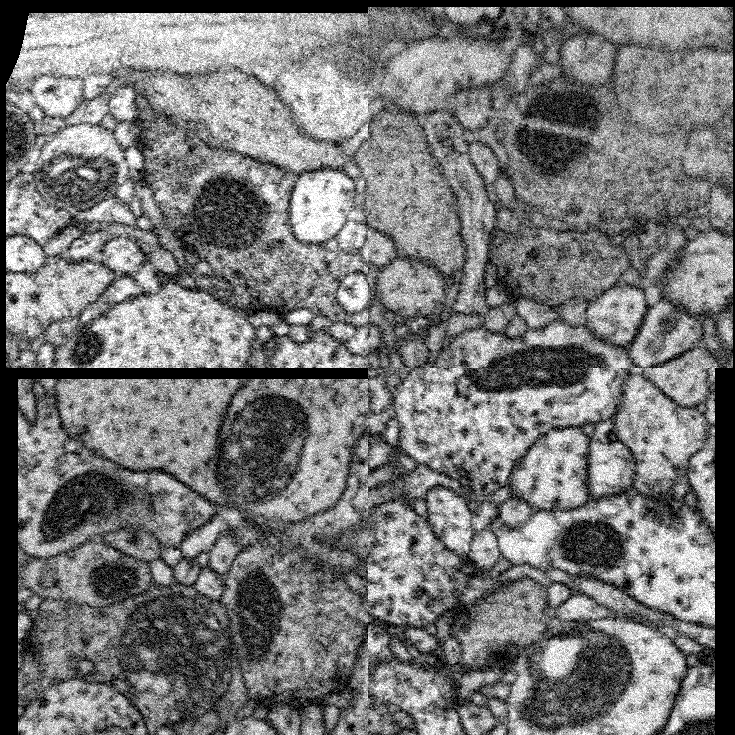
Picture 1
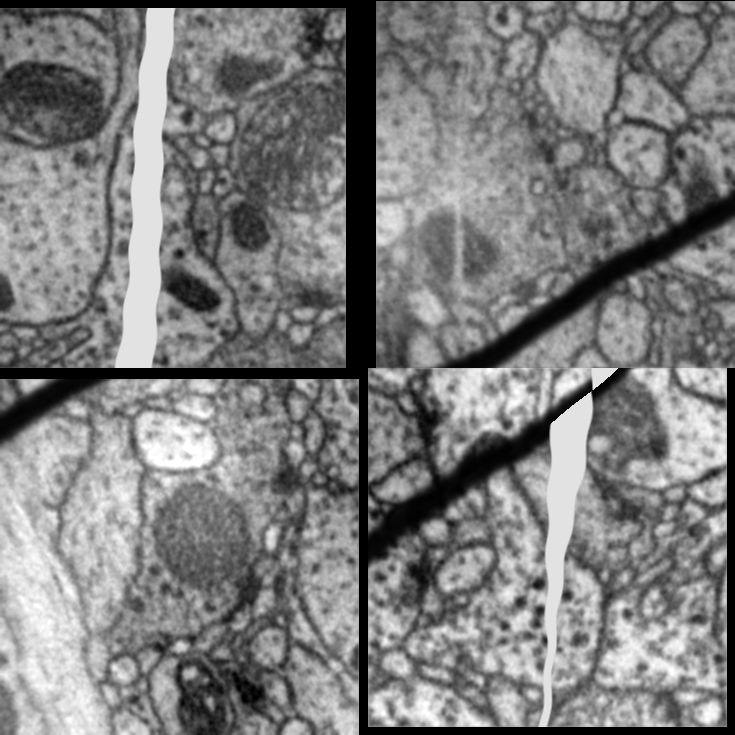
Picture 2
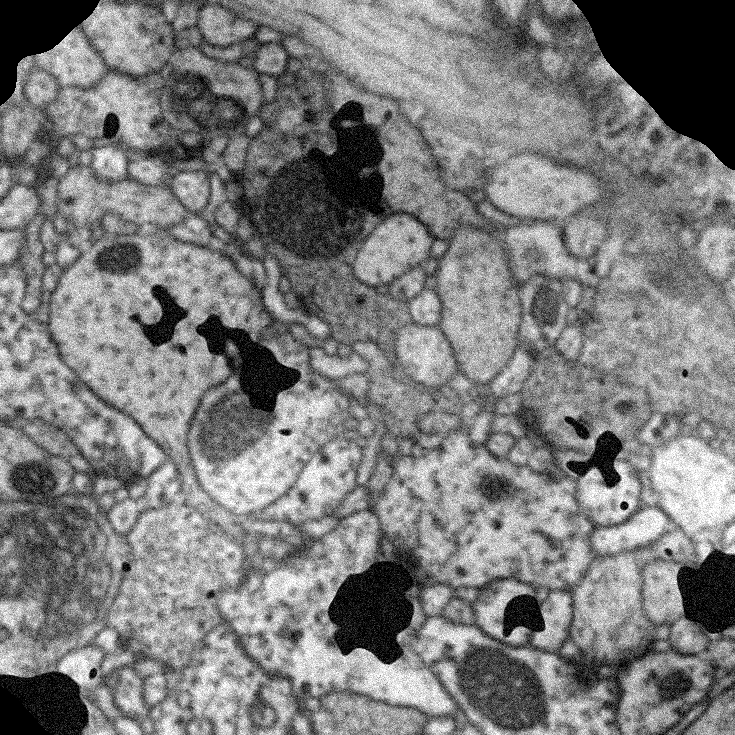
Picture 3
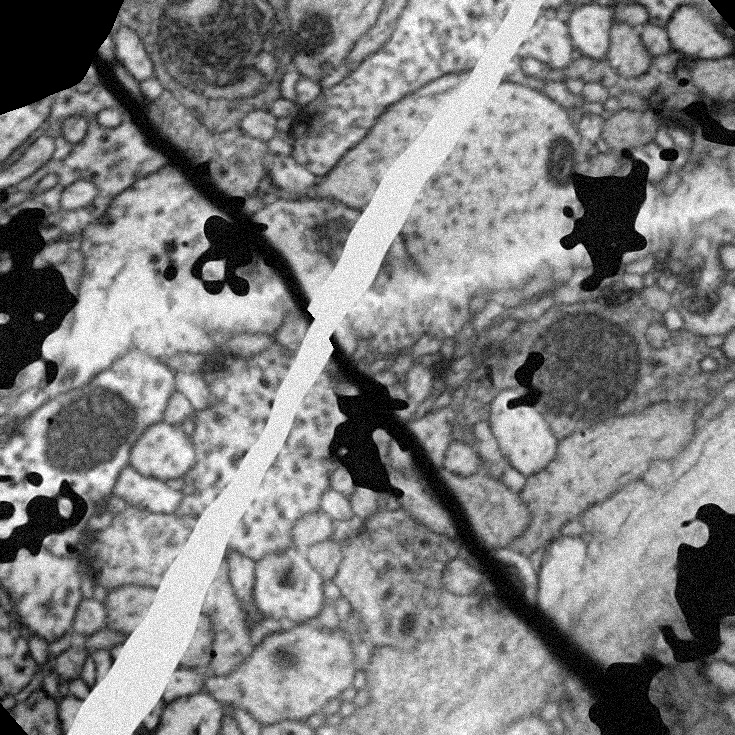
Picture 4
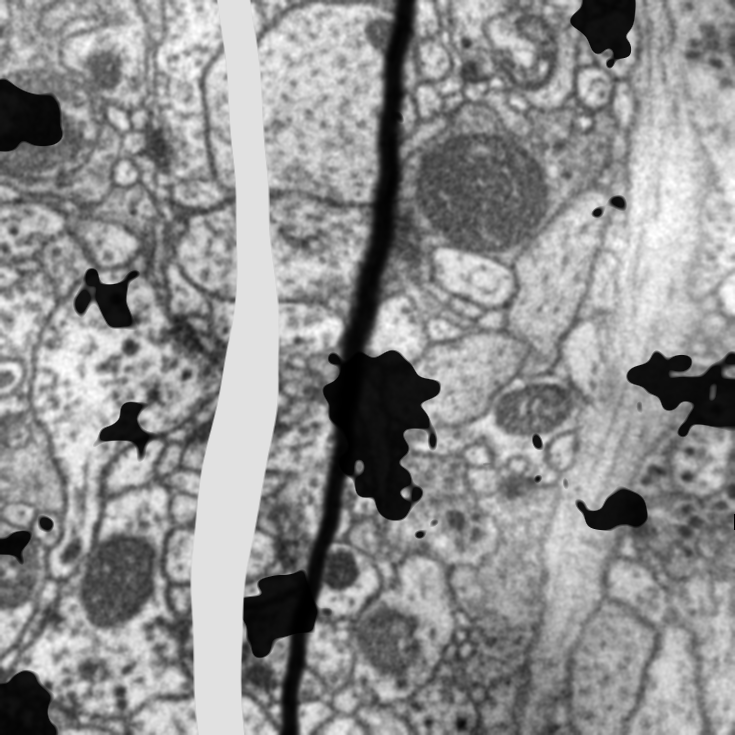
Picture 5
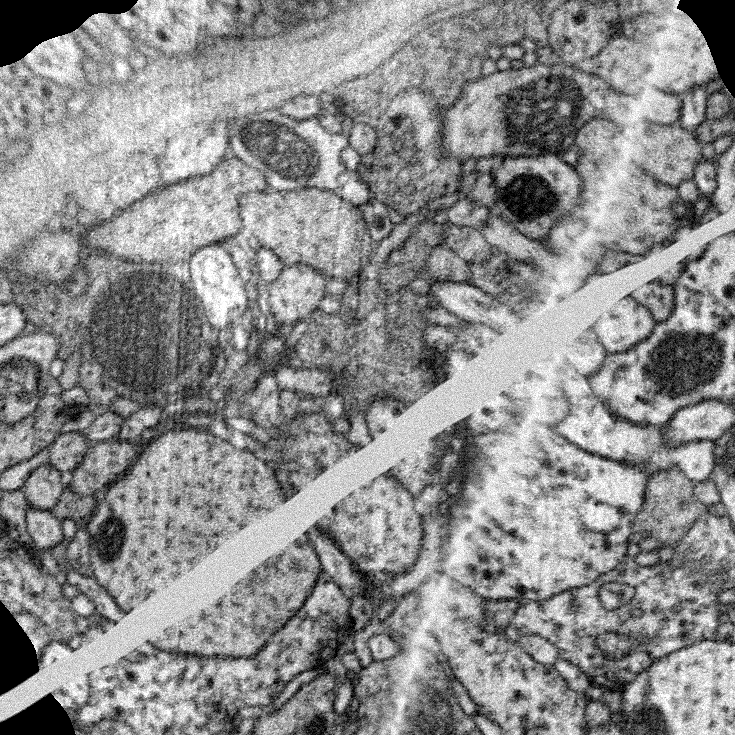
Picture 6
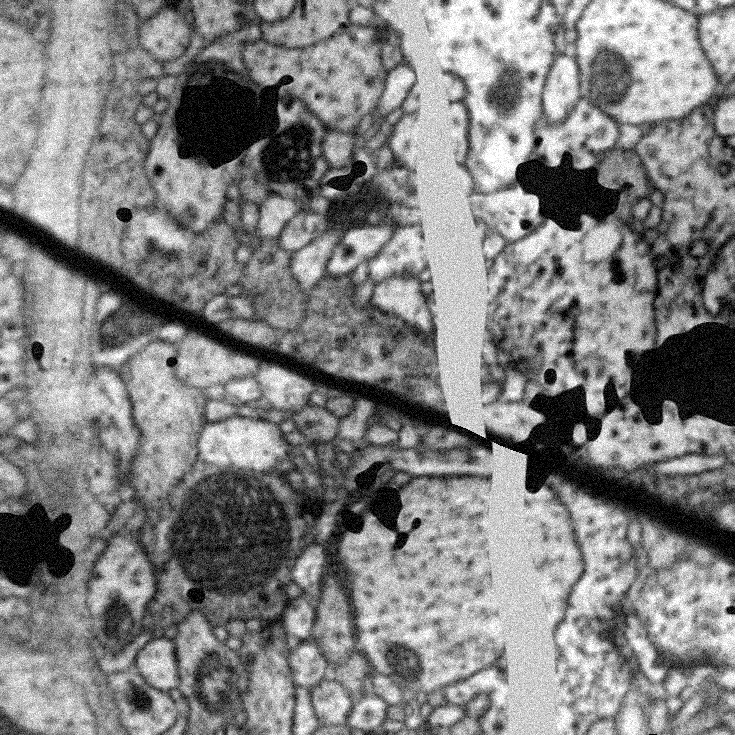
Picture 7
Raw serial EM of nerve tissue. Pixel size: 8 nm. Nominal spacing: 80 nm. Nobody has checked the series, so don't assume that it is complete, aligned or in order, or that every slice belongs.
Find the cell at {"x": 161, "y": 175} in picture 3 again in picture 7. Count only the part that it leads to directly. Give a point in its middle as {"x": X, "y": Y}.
{"x": 334, "y": 706}

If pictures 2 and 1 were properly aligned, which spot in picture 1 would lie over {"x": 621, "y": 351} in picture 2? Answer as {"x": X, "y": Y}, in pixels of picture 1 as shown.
{"x": 382, "y": 282}

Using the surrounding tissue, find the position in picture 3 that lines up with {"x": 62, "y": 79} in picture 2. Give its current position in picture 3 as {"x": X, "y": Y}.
{"x": 240, "y": 446}

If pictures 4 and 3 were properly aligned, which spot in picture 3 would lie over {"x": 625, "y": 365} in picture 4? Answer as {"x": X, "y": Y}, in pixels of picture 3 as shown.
{"x": 306, "y": 170}

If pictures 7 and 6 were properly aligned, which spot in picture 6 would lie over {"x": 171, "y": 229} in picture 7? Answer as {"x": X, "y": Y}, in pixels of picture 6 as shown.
{"x": 424, "y": 136}

